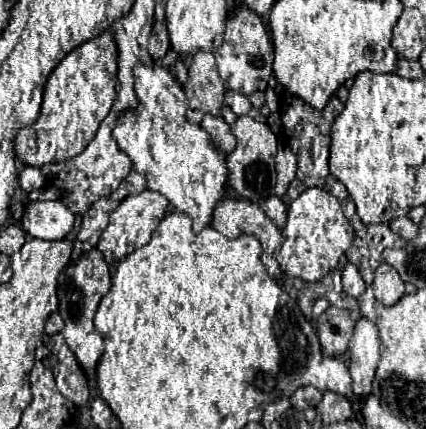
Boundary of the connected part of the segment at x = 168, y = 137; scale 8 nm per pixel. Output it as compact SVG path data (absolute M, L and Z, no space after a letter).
M140 63L134 67L134 79L140 105L120 117L112 137L130 157L132 169L146 177L146 187L162 193L170 205L186 213L194 223L194 231L200 233L210 225L216 207L224 199L224 187L228 183L224 155L200 125L186 119L188 99L184 89L164 67Z

